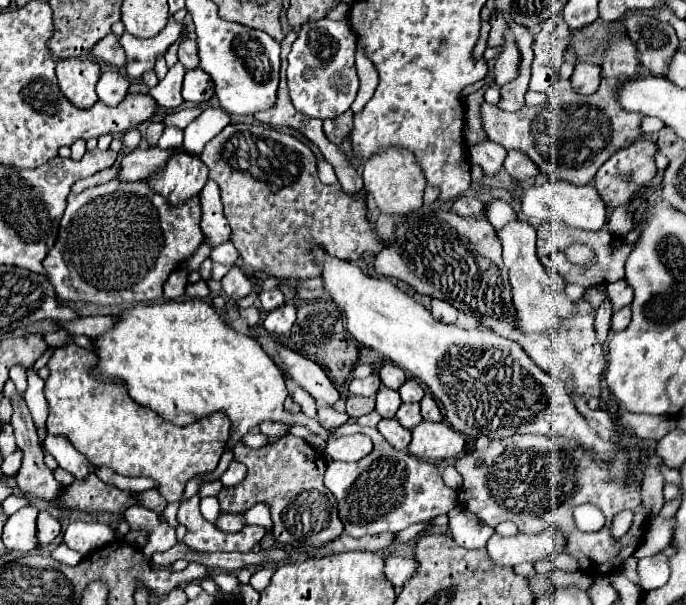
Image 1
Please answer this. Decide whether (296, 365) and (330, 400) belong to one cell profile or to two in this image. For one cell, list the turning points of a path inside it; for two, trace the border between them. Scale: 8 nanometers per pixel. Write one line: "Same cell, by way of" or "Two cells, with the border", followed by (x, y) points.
Same cell, by way of (316, 389)

